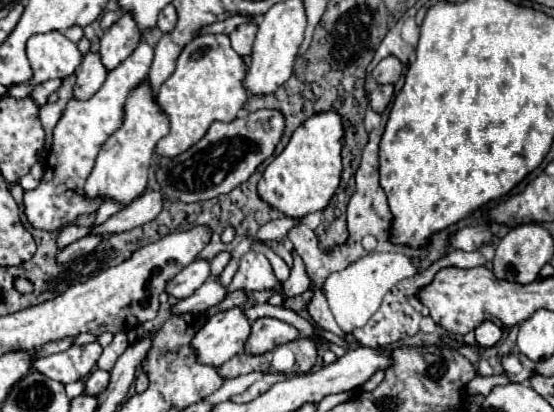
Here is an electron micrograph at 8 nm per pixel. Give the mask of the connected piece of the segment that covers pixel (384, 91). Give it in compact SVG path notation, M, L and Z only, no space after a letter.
M380 84L374 92L370 92L370 108L374 112L382 112L390 102L392 102L392 96L394 96L394 86L392 84Z

